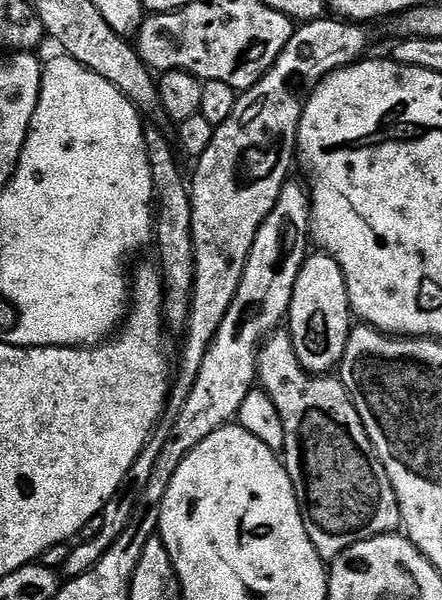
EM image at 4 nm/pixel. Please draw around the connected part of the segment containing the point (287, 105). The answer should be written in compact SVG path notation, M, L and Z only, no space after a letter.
M321 17L318 19L310 19L301 22L299 26L297 26L295 30L293 30L290 41L286 45L286 49L282 49L282 53L276 58L271 69L269 69L268 72L264 74L264 76L261 77L261 79L259 79L259 81L257 81L252 88L250 88L249 91L243 92L243 94L241 94L239 98L237 98L234 109L226 117L226 121L219 123L215 130L213 130L212 140L210 141L210 145L206 149L206 153L202 153L199 157L198 162L195 164L195 167L197 166L196 176L194 176L193 179L191 176L190 194L192 197L192 248L194 249L194 257L196 258L196 281L192 286L192 308L188 311L188 322L186 324L186 330L188 330L188 340L186 340L184 343L184 352L182 352L180 355L180 367L178 363L178 370L175 372L174 382L170 387L168 405L164 408L164 418L160 420L156 430L153 431L152 436L148 438L148 444L144 446L142 453L134 461L134 465L130 469L130 473L126 473L124 484L120 486L120 489L119 491L117 491L116 495L114 497L110 497L110 501L108 503L105 503L102 512L102 520L104 519L104 524L102 524L101 527L98 528L97 531L94 532L93 535L85 541L85 543L77 542L75 544L75 546L77 545L77 547L69 553L68 560L66 560L66 555L66 558L63 560L63 563L65 562L65 572L63 571L63 574L65 576L75 577L77 575L81 575L82 573L86 573L90 569L94 569L94 565L98 565L98 561L102 558L103 555L108 552L110 545L114 545L114 541L126 529L126 525L130 521L130 517L132 516L134 509L136 508L136 502L140 500L142 489L146 489L146 485L150 485L150 473L154 473L154 465L158 465L158 453L162 453L162 445L166 445L166 437L170 433L170 429L174 425L174 421L178 421L178 413L182 413L182 407L186 405L186 399L190 397L190 391L194 389L194 385L198 381L198 369L202 369L202 361L206 361L206 353L210 349L210 345L212 344L214 337L218 333L218 325L222 325L222 317L226 317L226 313L230 309L230 305L232 304L234 297L238 293L238 285L242 285L242 273L246 273L246 261L250 257L250 249L254 245L254 237L258 237L258 229L262 225L262 221L266 221L266 217L270 213L270 209L274 209L274 205L278 201L278 197L282 193L282 189L284 188L285 183L289 182L290 175L288 175L288 170L291 169L292 163L294 167L294 156L297 154L296 134L298 133L298 129L300 128L300 118L302 117L302 113L304 112L304 104L310 94L310 89L316 87L319 83L321 83L323 79L326 78L327 75L329 75L330 72L338 70L339 67L349 67L351 63L357 62L357 60L359 60L361 56L363 56L365 52L367 52L364 51L368 47L368 31L366 28L364 28L367 26L361 25L356 21L345 21L340 17L331 17L332 19L328 18L329 17Z

